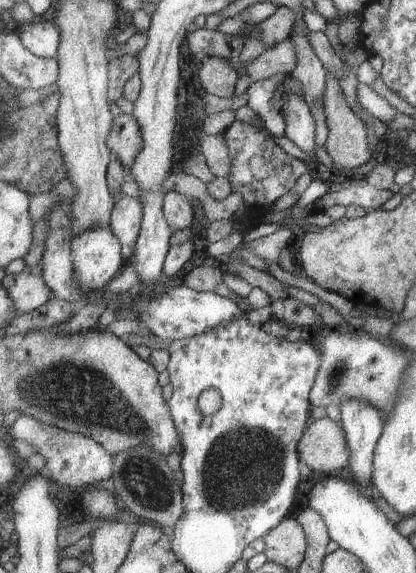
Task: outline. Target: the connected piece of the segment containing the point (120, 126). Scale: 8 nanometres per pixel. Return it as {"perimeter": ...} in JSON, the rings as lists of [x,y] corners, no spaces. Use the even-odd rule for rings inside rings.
{"perimeter":[[[124,113],[115,117],[113,130],[107,142],[113,155],[119,158],[128,170],[135,164],[135,158],[141,154],[145,146],[138,120],[135,120],[133,114]]]}

